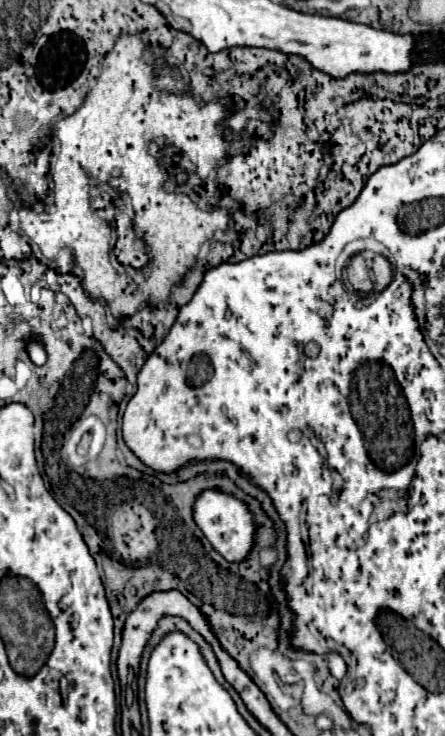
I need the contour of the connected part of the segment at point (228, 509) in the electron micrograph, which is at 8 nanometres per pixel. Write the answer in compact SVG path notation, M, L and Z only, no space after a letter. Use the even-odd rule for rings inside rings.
M206 490L198 496L194 504L194 520L210 540L210 544L228 560L228 562L242 562L248 550L252 548L252 514L248 512L246 504L234 496L228 496L218 490Z

